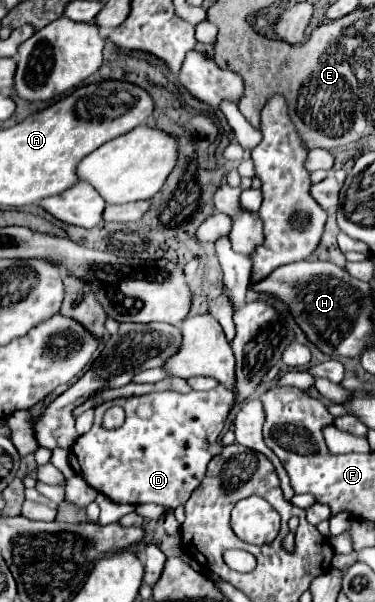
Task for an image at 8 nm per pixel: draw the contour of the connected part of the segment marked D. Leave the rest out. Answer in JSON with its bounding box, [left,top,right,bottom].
[72,385,234,507]

